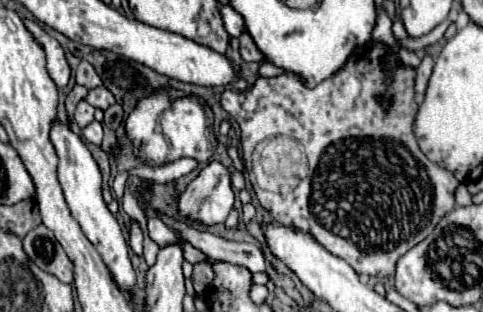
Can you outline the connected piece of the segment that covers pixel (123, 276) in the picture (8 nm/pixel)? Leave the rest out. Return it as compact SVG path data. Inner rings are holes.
M55 121L53 129L51 129L51 141L59 155L59 183L63 187L63 193L65 193L65 199L67 199L67 205L69 205L73 217L81 225L85 237L93 243L93 247L101 255L115 285L123 293L131 295L135 291L137 279L135 279L135 271L133 271L133 265L129 259L129 247L123 239L117 219L111 215L111 211L107 209L107 203L101 197L101 171L99 171L95 159L91 157L85 143L69 129L67 123Z

